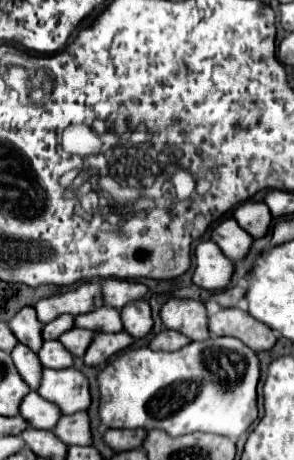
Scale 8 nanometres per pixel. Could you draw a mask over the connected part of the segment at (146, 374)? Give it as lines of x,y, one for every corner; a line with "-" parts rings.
209,337
205,341
193,341
189,345
185,345
179,351
153,351
149,347
137,347
137,349
125,349
121,355
115,355
113,359
109,359
103,369
99,369
97,373
97,385
99,385
99,421
101,425
109,427
109,429
161,429
171,437
179,437
179,435
187,435
187,433
213,433
213,435
221,435
227,437
231,441
237,441
249,427
251,423
257,419
257,383
259,383
259,359
255,355
253,349
249,349
245,343
241,343
239,339
233,337

